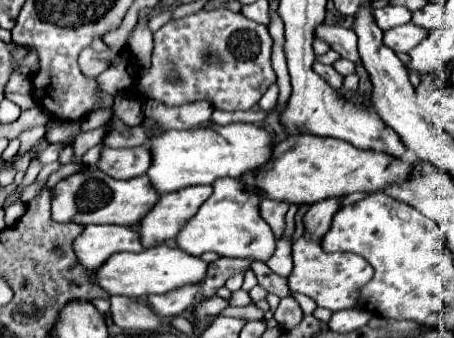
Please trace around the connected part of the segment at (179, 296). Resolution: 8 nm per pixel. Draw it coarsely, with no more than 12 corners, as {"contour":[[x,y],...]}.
{"contour":[[200,285],[150,295],[158,317],[180,315],[194,303]]}

